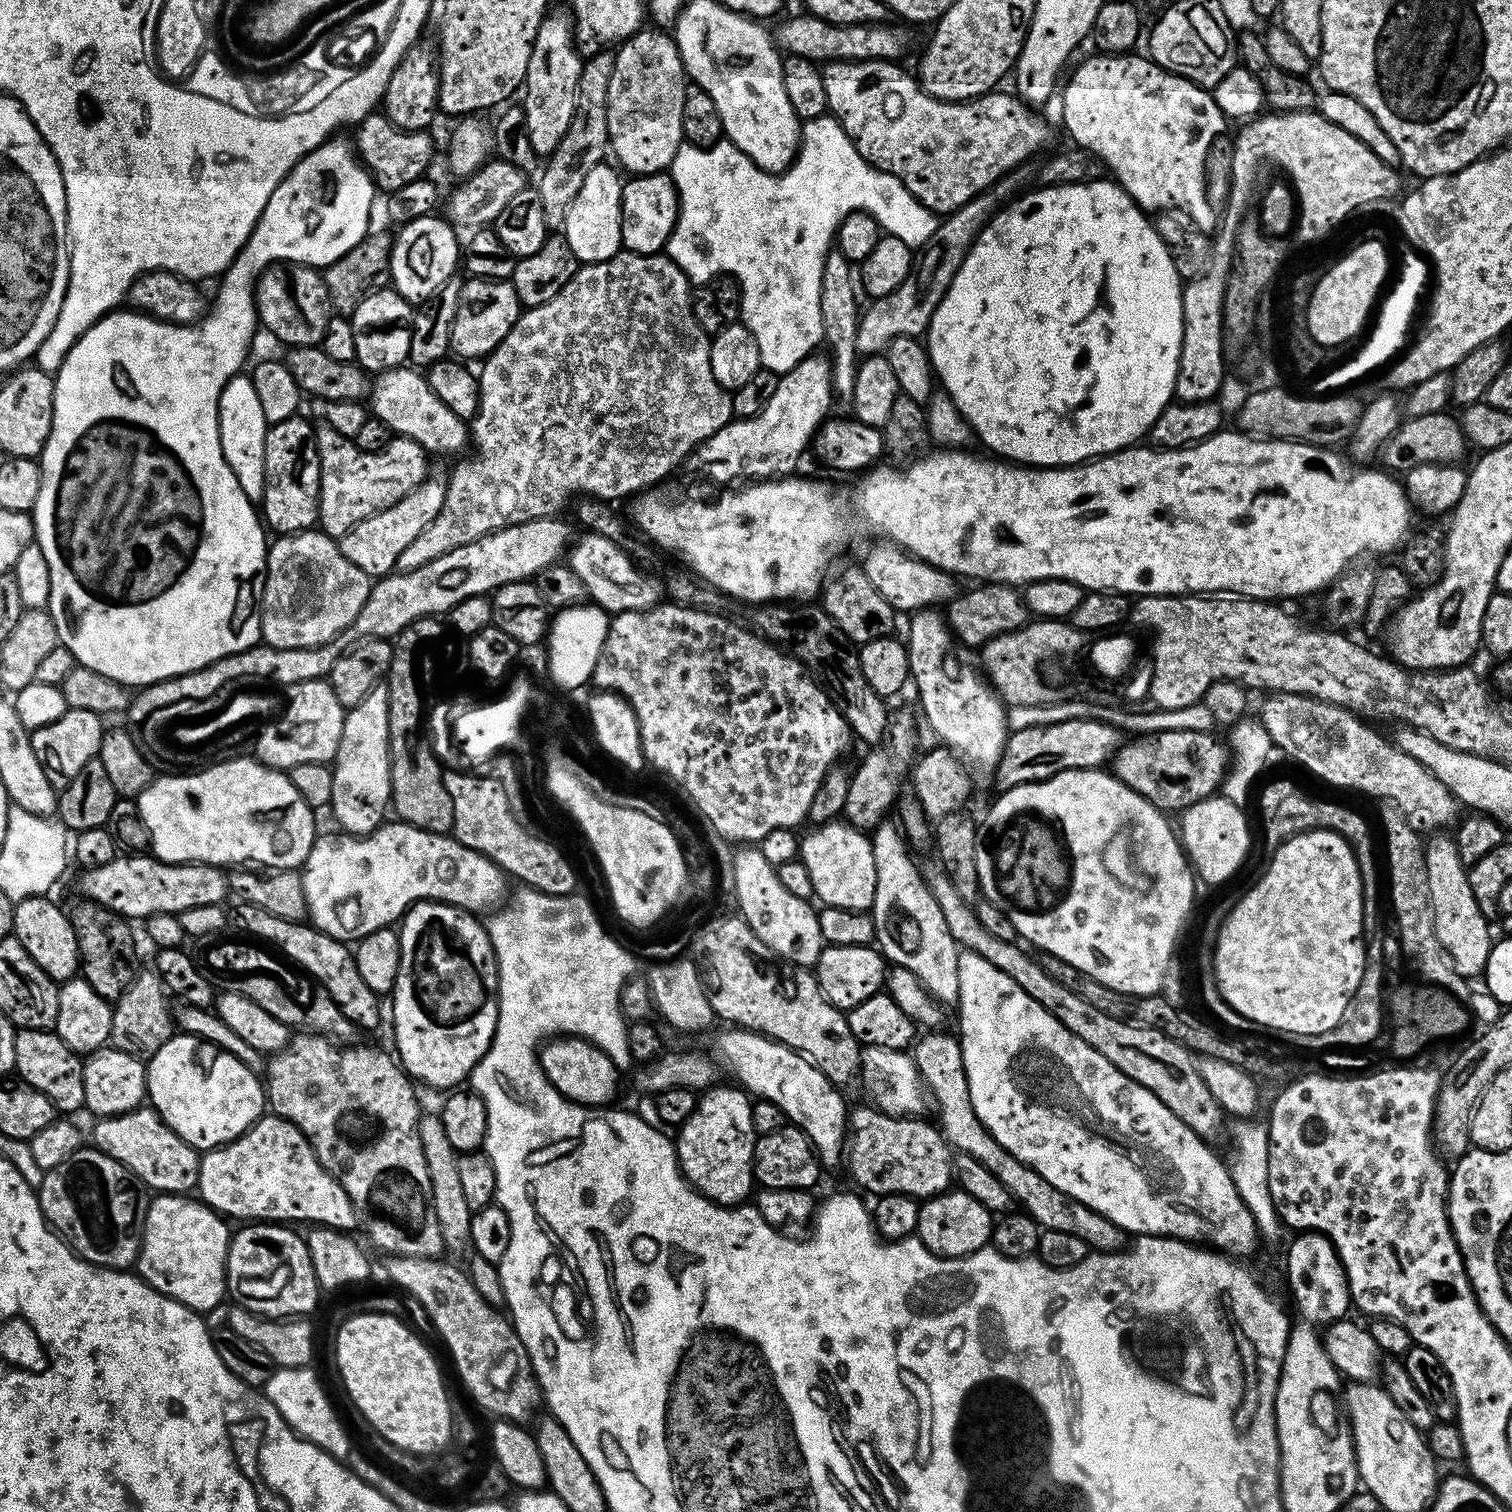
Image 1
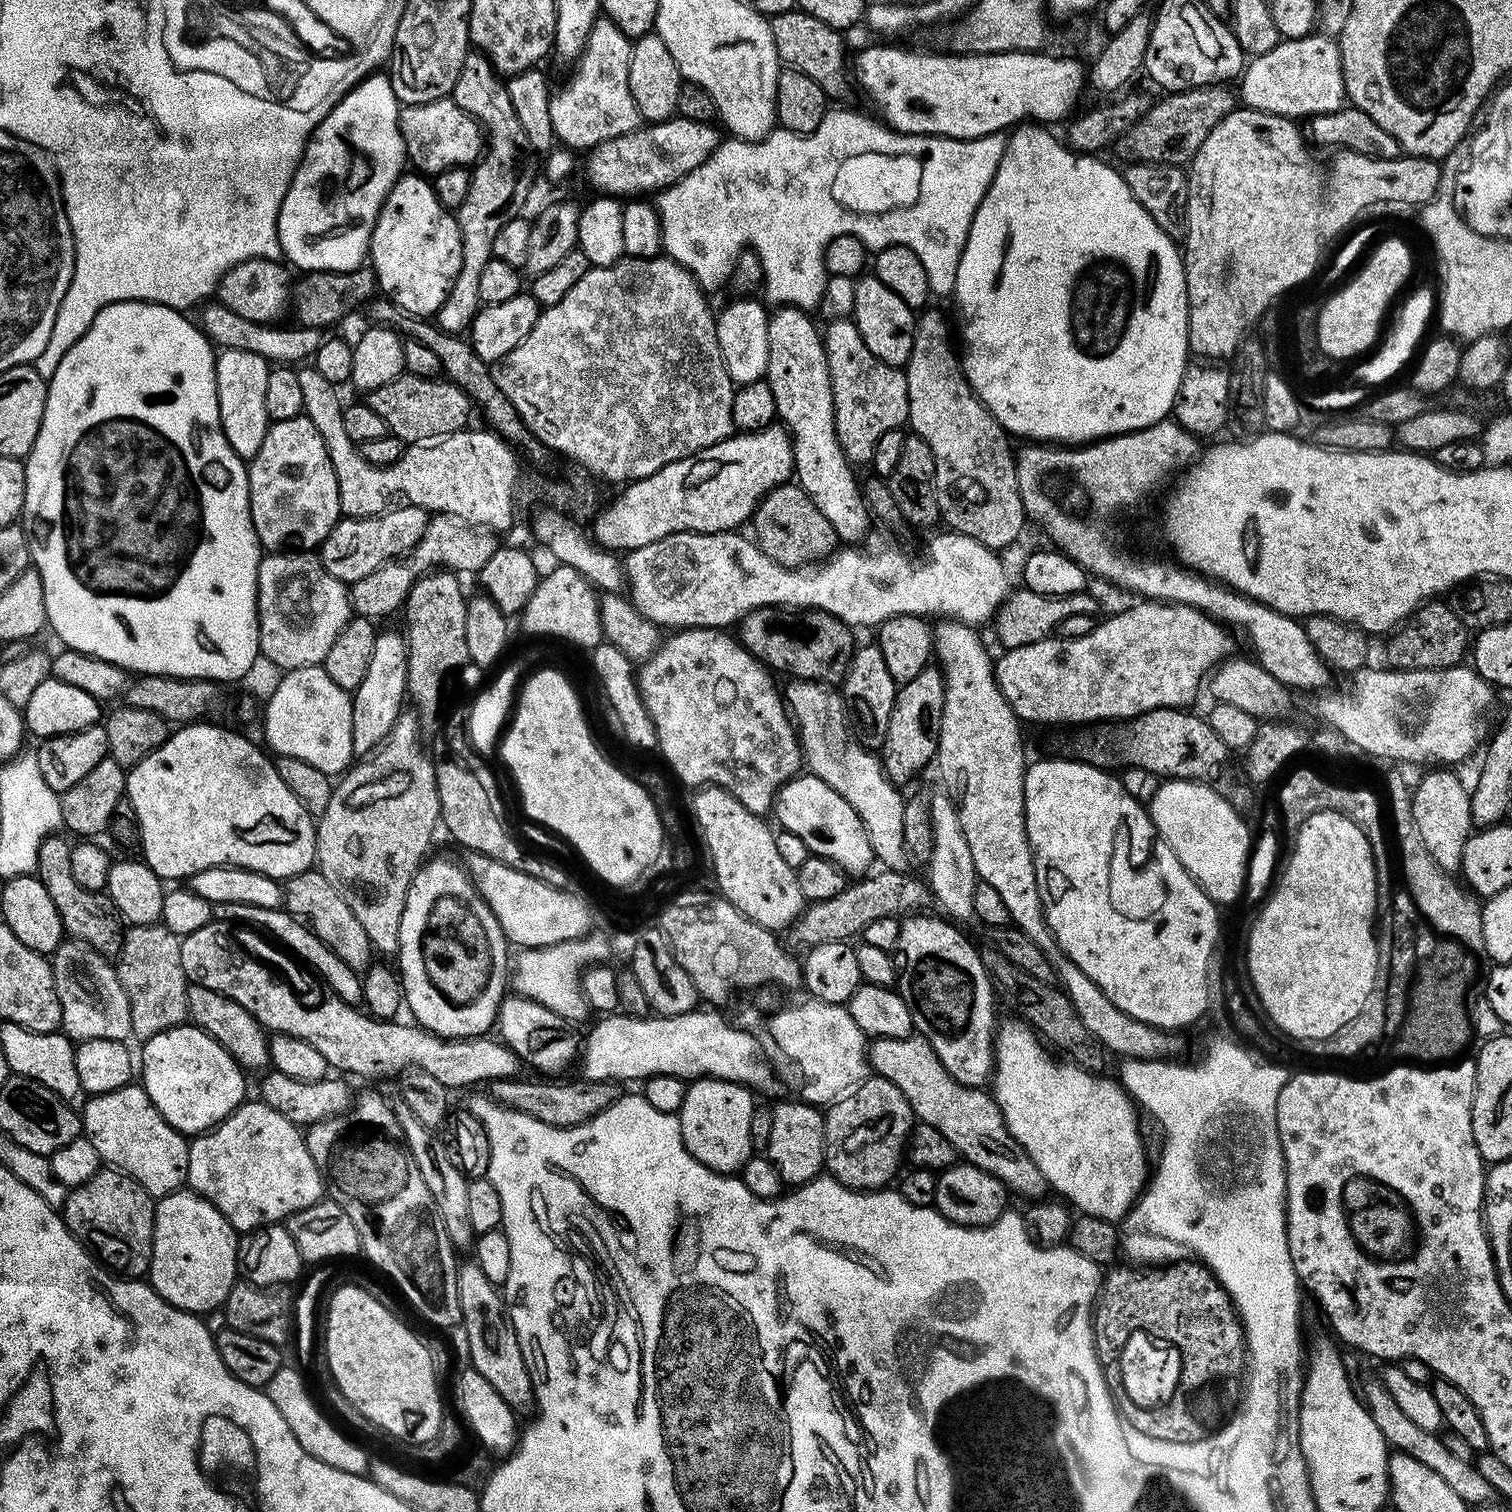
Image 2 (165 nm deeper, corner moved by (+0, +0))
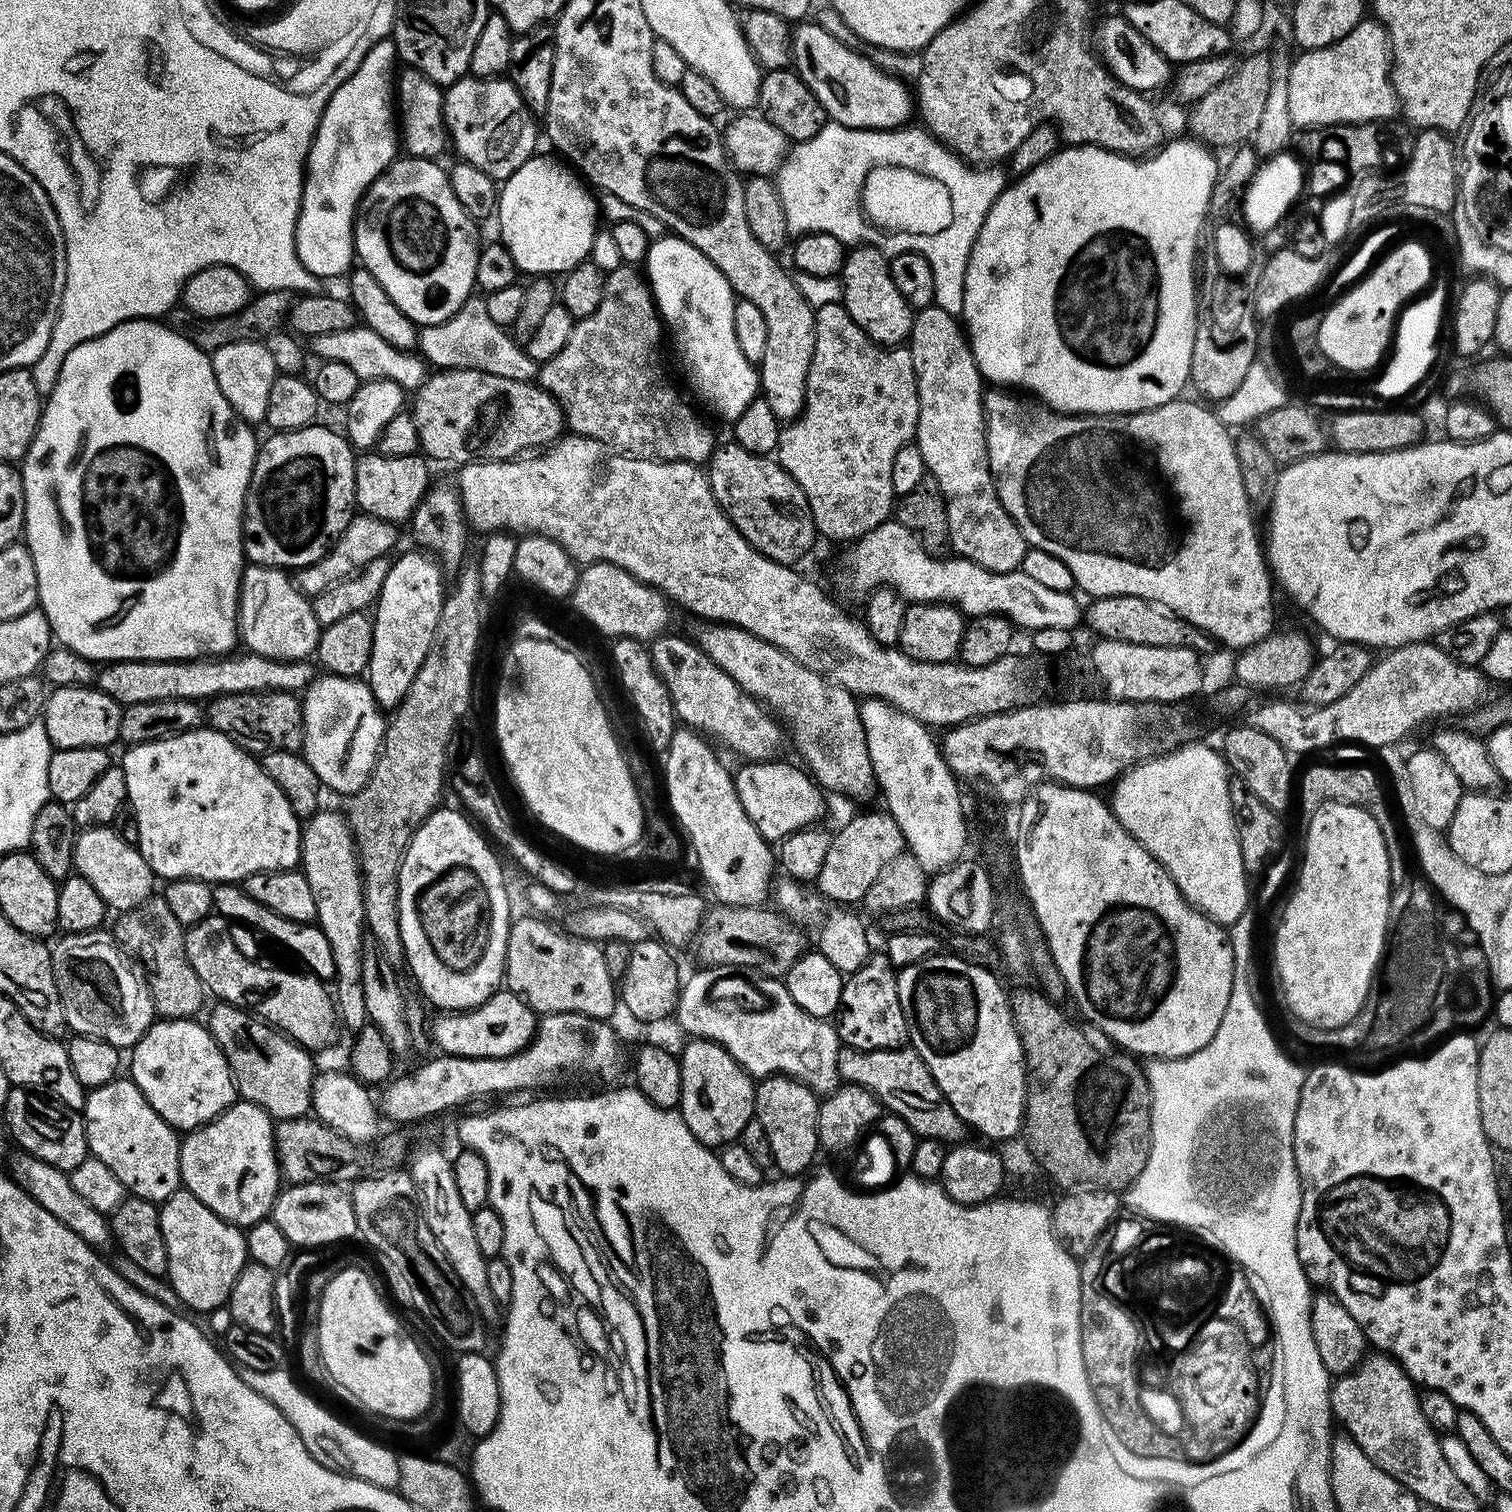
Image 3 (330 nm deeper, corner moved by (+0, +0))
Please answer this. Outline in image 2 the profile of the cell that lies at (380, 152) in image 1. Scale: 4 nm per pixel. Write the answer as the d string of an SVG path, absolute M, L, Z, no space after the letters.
M451 98L426 102L425 104L409 104L400 110L400 137L403 140L404 154L409 165L413 164L420 174L435 174L447 168L470 166L478 160L486 143L482 129L474 117L466 114Z

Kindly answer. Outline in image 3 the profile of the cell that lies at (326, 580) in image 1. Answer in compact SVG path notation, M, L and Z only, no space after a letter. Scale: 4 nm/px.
M260 564L245 567L240 578L239 603L236 609L236 626L243 647L271 660L308 660L320 641L322 625L314 618L312 600L296 586L296 581L287 571L278 568L263 568Z

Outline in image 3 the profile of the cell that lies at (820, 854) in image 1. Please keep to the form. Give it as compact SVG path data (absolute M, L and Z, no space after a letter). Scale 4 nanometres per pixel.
M782 760L746 762L742 766L733 775L735 792L747 817L765 840L779 842L798 829L815 825L823 819L823 791L802 768L784 764Z

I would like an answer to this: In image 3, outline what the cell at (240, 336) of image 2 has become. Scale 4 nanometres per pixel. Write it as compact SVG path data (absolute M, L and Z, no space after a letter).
M357 326L350 330L334 330L330 334L313 336L310 340L310 348L320 355L321 361L329 360L330 362L342 362L358 374L360 381L366 380L389 380L394 382L398 387L405 390L415 390L424 383L429 375L430 368L423 356L415 351L403 352L390 342L385 342L374 330Z

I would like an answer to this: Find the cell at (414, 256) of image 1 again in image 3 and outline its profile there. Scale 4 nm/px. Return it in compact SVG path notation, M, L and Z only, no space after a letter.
M397 158L393 160L392 165L365 192L354 225L354 252L359 263L366 270L370 270L370 274L374 274L374 278L378 278L382 290L386 290L386 294L390 294L394 306L398 306L398 310L402 310L402 314L406 314L406 318L410 318L418 326L446 322L446 318L453 316L468 301L468 297L473 295L476 288L478 254L482 247L482 240L476 237L477 221L472 220L466 214L466 210L462 210L462 206L458 206L458 198L454 198L454 190L450 190L447 171L443 167L440 169L436 163L437 161L432 158Z

